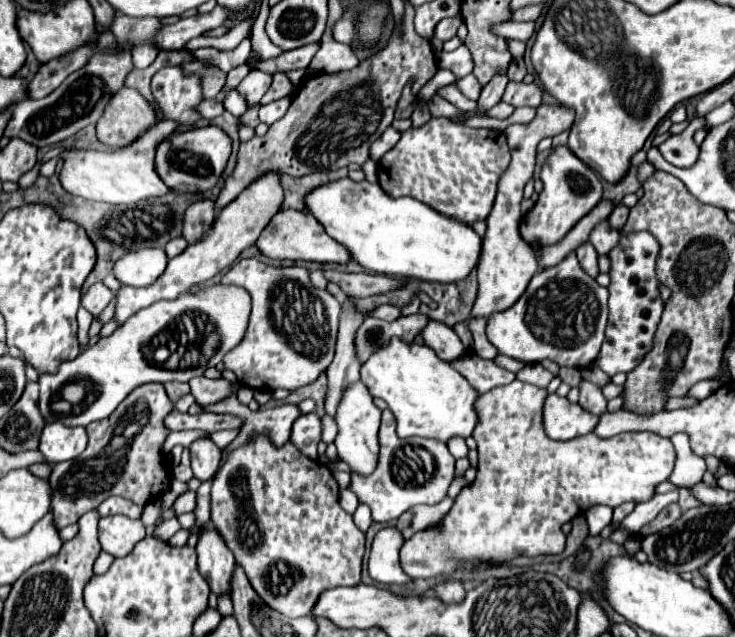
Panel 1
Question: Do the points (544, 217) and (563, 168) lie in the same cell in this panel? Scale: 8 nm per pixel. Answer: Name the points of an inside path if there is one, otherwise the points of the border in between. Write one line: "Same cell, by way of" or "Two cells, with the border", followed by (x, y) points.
Same cell, by way of (546, 210), (551, 194)

